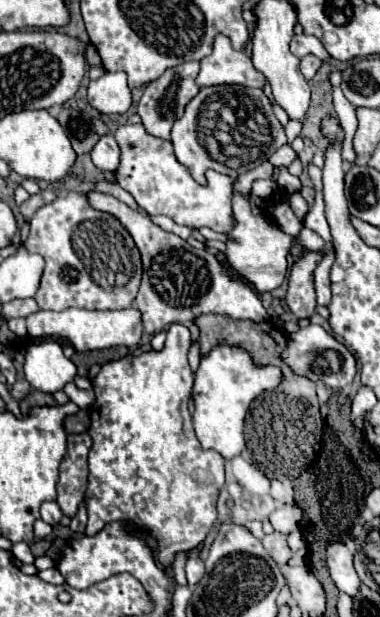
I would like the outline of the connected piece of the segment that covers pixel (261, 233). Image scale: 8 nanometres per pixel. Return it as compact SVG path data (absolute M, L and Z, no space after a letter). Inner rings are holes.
M234 195L234 197L236 197L234 199L236 227L228 233L230 237L234 237L234 241L226 243L228 265L244 281L248 281L250 285L256 285L256 291L260 291L260 293L272 291L272 289L280 287L282 281L286 279L286 271L288 271L286 255L292 247L292 241L296 241L296 239L292 239L290 235L284 235L284 231L280 231L280 227L276 227L268 217L264 217L264 215L254 217L250 213L248 197L242 197L242 195Z

